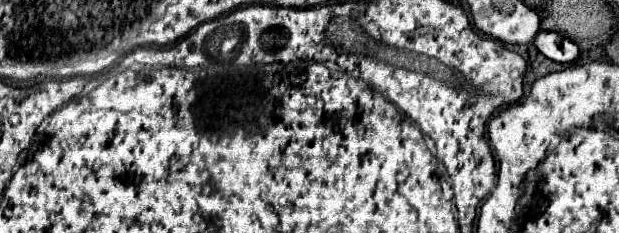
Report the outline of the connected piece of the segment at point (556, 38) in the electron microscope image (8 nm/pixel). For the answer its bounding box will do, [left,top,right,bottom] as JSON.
[535,32,579,64]

